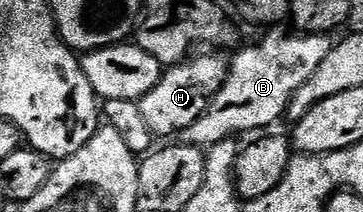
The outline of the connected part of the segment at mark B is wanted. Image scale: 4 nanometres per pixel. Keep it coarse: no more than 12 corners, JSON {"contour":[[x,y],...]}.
{"contour":[[275,27],[230,58],[187,129],[210,147],[266,130],[329,55],[326,33]]}

